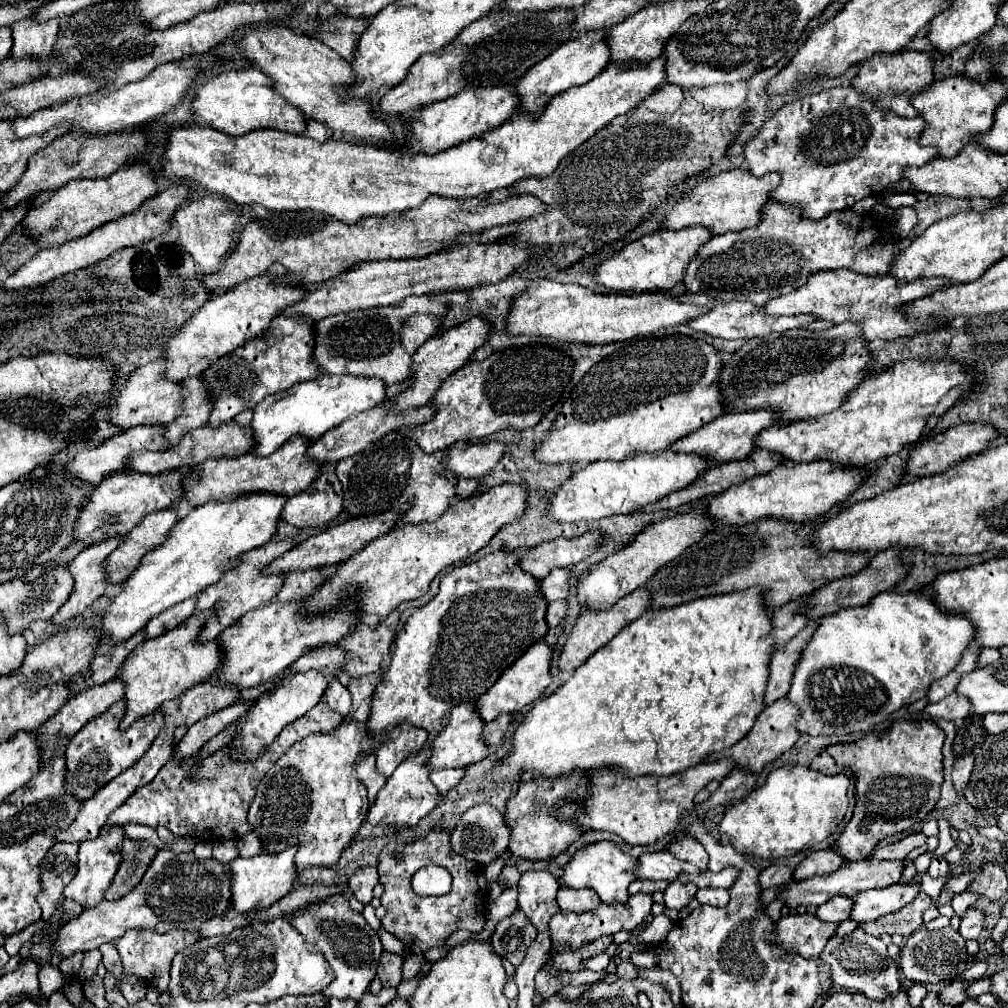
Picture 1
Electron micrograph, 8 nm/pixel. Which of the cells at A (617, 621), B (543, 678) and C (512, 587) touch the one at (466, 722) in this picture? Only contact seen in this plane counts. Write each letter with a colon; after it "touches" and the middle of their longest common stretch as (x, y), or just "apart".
A: apart
B: touches (479, 713)
C: touches (450, 712)

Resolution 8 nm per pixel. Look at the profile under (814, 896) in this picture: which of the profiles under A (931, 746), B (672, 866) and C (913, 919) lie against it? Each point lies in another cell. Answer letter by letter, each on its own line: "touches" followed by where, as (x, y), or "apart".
A: touches (858, 860)
B: apart
C: apart

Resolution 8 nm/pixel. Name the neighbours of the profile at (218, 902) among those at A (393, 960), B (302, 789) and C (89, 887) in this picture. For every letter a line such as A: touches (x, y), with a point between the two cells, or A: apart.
A: apart
B: apart
C: touches (94, 905)

